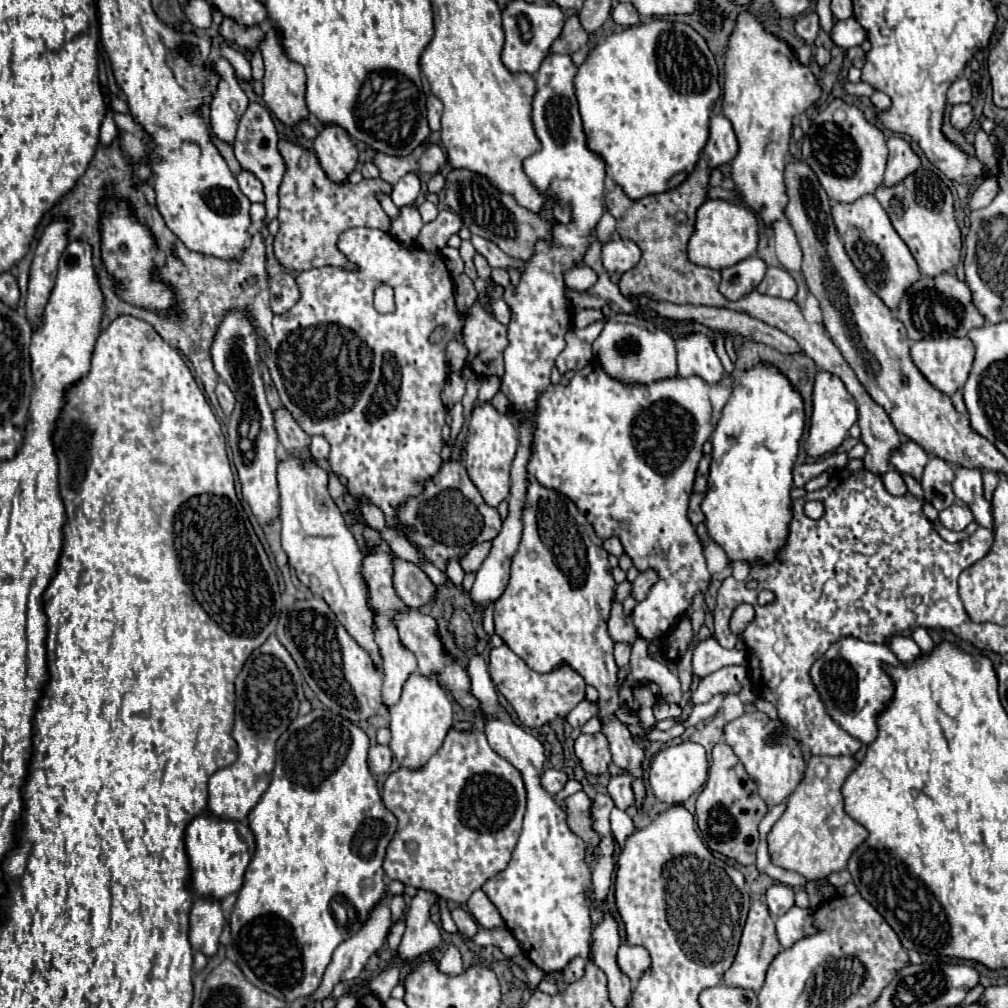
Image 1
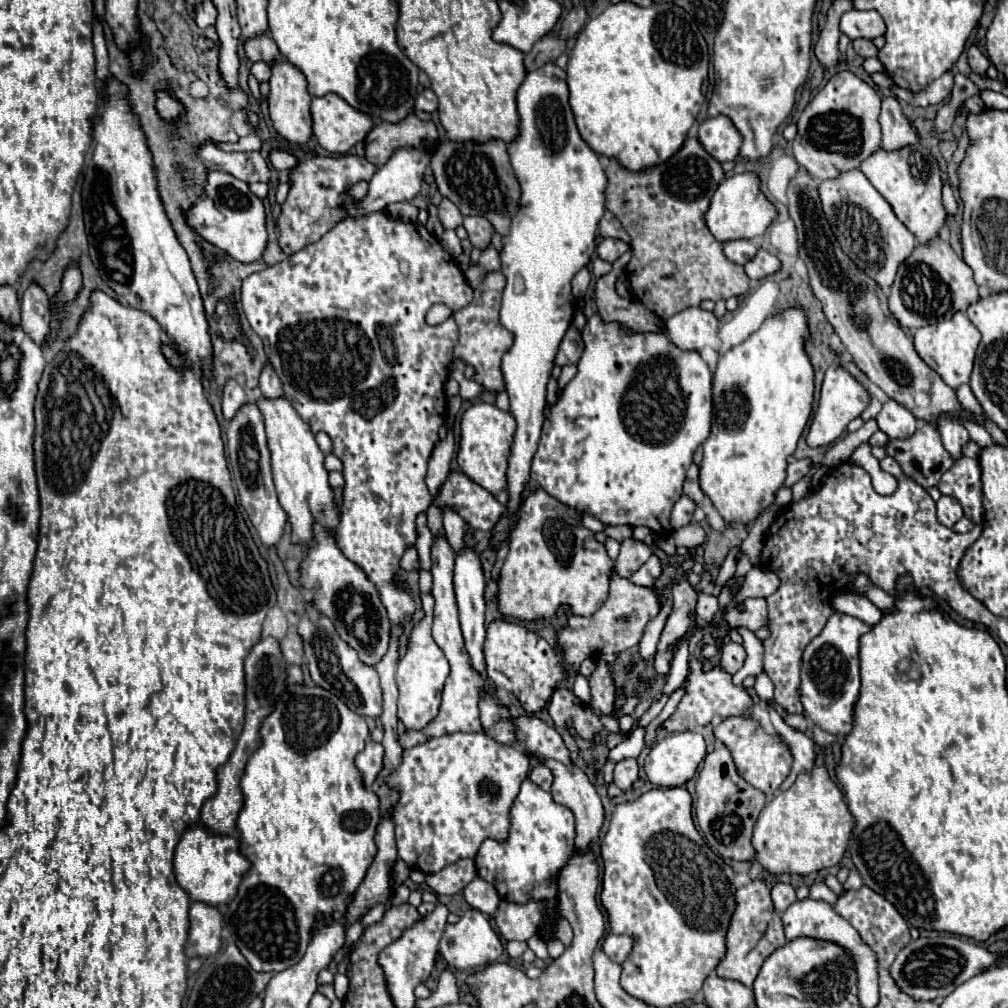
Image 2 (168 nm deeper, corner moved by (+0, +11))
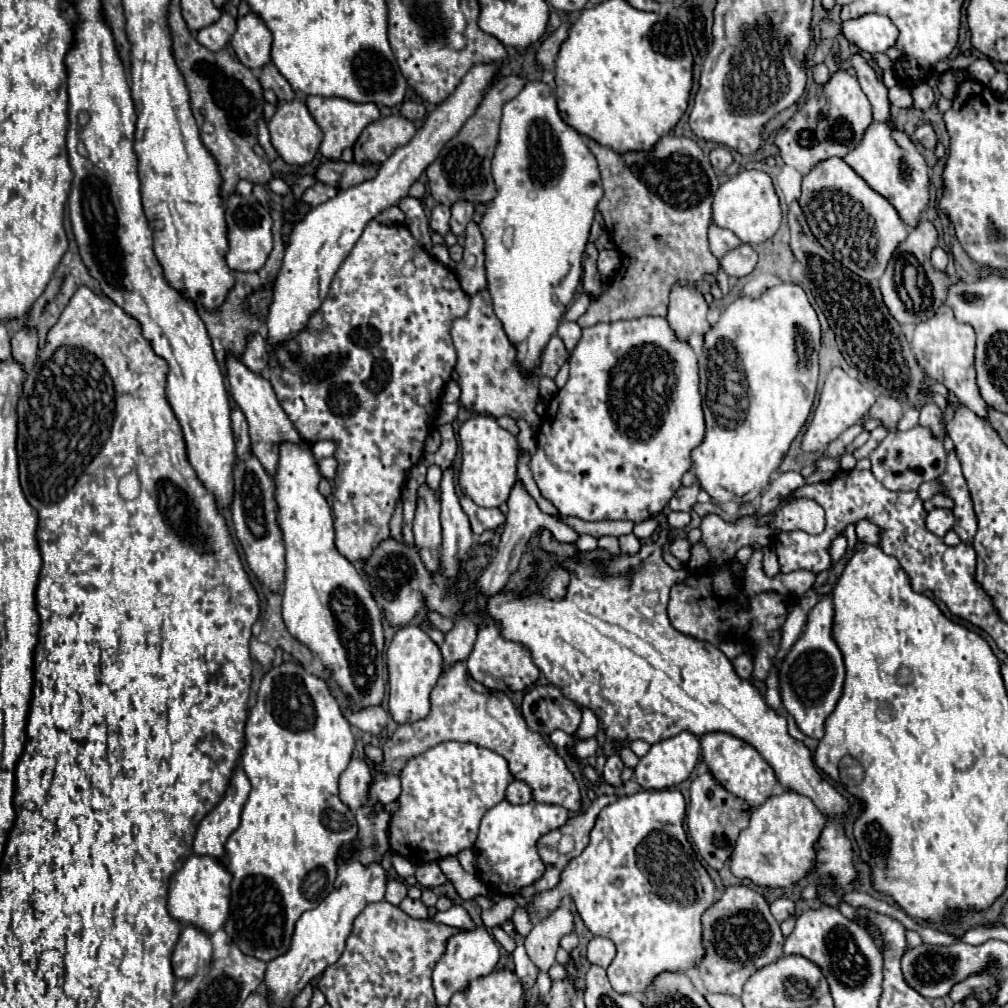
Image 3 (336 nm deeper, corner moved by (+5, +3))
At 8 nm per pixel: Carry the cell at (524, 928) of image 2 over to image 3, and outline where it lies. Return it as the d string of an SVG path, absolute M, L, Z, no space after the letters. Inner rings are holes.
M664 789L664 791L638 791L634 795L626 795L626 797L620 797L618 801L606 805L598 817L596 817L596 823L590 831L590 843L586 845L586 849L570 859L570 863L564 867L562 875L560 875L560 883L556 885L556 889L550 889L546 893L540 893L532 899L532 903L528 905L528 913L530 915L538 915L538 917L548 917L548 913L555 911L557 907L561 904L562 897L572 897L574 905L578 907L578 913L584 921L584 925L594 933L594 935L600 935L600 937L608 937L614 945L616 945L616 957L612 959L612 963L608 965L606 969L606 975L608 975L608 981L610 985L614 987L614 991L618 993L644 993L644 987L648 983L652 983L652 979L662 973L662 971L686 971L686 967L690 965L696 965L700 961L700 955L704 955L704 949L702 949L702 923L700 923L700 917L702 913L714 903L714 883L712 879L708 877L706 869L702 867L702 863L698 861L698 855L692 851L690 843L688 843L688 837L682 829L682 823L684 823L684 811L686 811L686 803L684 803L684 797L678 789Z

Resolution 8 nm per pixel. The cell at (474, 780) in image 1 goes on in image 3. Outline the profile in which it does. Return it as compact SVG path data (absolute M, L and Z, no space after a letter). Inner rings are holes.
M446 741L432 749L428 749L424 755L412 757L402 775L402 793L400 793L400 809L392 815L390 821L390 847L394 853L400 853L414 865L426 863L426 861L438 861L448 855L456 855L462 849L468 849L474 845L480 821L488 809L492 809L496 803L504 799L506 787L514 781L512 773L508 771L508 763L504 763L504 757L496 755L494 751L488 751L474 743L458 743L458 741Z

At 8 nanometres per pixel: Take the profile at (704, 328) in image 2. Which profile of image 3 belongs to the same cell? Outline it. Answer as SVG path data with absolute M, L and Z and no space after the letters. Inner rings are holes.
M676 283L672 287L666 319L676 335L680 335L680 339L688 341L692 333L704 335L708 331L710 325L706 319L706 311L708 303L694 283Z

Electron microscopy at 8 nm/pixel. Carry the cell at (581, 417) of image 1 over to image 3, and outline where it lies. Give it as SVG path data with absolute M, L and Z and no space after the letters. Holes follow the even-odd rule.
M638 317L630 321L598 323L582 331L582 337L576 349L570 353L570 379L556 393L556 397L546 405L544 423L536 431L538 449L530 459L530 469L544 499L548 499L562 515L580 517L584 521L630 519L630 521L642 523L650 517L656 517L668 505L668 499L680 487L682 475L692 467L690 451L696 445L700 445L702 439L704 439L704 415L702 415L702 397L698 391L698 361L692 347L686 341L678 341L666 317Z

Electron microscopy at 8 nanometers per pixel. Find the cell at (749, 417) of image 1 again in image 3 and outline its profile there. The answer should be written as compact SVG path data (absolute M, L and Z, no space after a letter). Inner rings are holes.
M778 283L764 289L756 299L740 295L704 335L700 395L706 417L706 435L692 451L692 461L702 489L716 499L716 503L750 503L768 485L770 473L778 469L790 443L810 415L818 383L818 351L820 321L804 289L796 283Z

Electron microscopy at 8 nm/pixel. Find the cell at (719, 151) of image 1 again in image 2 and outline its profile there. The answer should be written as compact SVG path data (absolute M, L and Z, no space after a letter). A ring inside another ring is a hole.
M719 115L709 117L699 125L699 141L711 157L723 163L733 161L737 157L743 137L729 117Z

